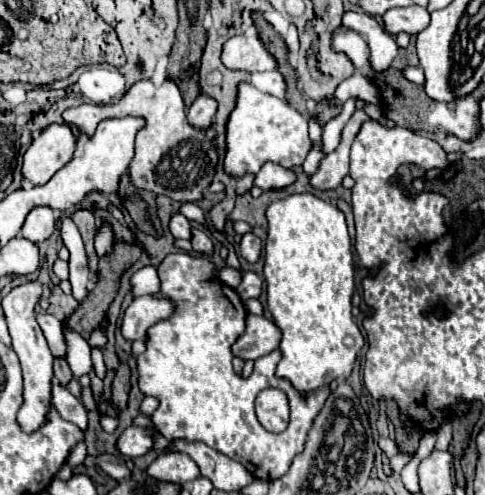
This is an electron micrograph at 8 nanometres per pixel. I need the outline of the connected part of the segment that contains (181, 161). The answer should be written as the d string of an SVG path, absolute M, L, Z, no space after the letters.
M148 79L138 81L132 85L132 89L128 89L128 93L118 103L114 105L84 103L80 107L64 111L64 121L92 135L102 119L126 115L142 115L146 119L146 127L136 135L136 155L130 165L132 183L138 189L146 189L156 195L168 195L170 199L180 203L200 201L208 191L210 183L214 181L214 173L218 167L218 147L212 129L198 129L186 121L186 105L178 85L172 79L166 79L160 87L156 87Z

